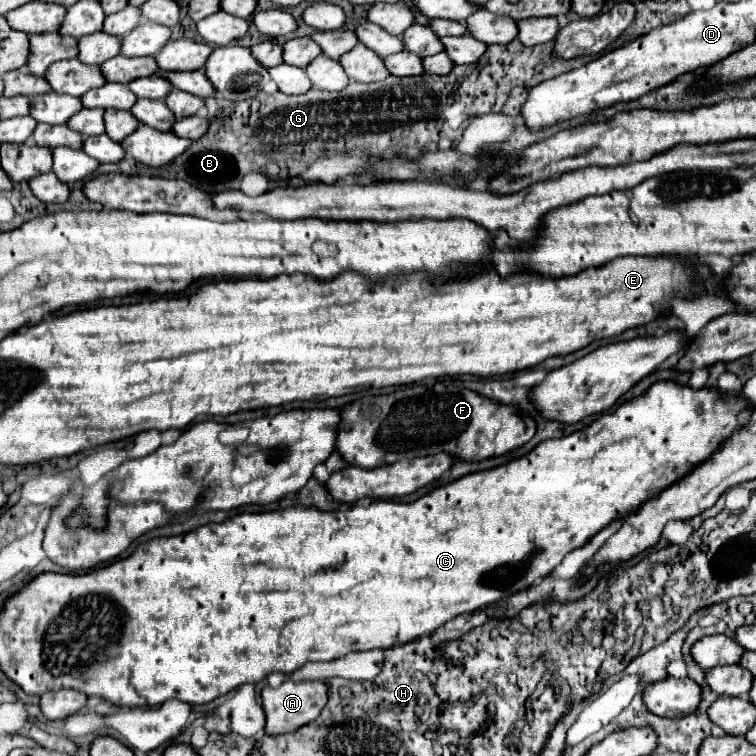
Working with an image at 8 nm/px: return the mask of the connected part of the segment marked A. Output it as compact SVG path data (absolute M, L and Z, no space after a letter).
M284 680L278 688L262 688L262 706L266 712L266 732L268 734L286 734L294 732L300 726L312 722L328 702L328 686L324 682L292 682Z

